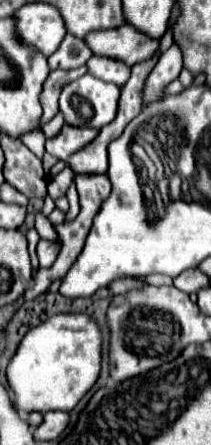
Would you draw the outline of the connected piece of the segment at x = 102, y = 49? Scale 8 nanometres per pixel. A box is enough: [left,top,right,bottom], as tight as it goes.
[86,23,160,67]

